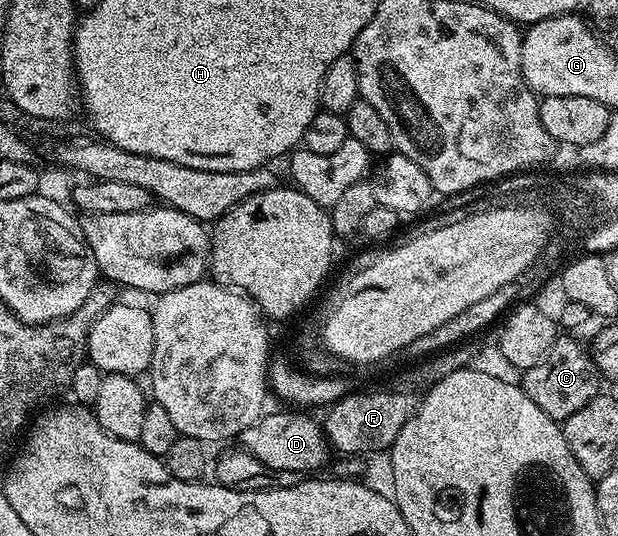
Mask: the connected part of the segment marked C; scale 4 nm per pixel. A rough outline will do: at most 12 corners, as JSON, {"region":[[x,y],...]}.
{"region":[[571,334],[523,372],[526,397],[563,421],[601,394],[591,350]]}

